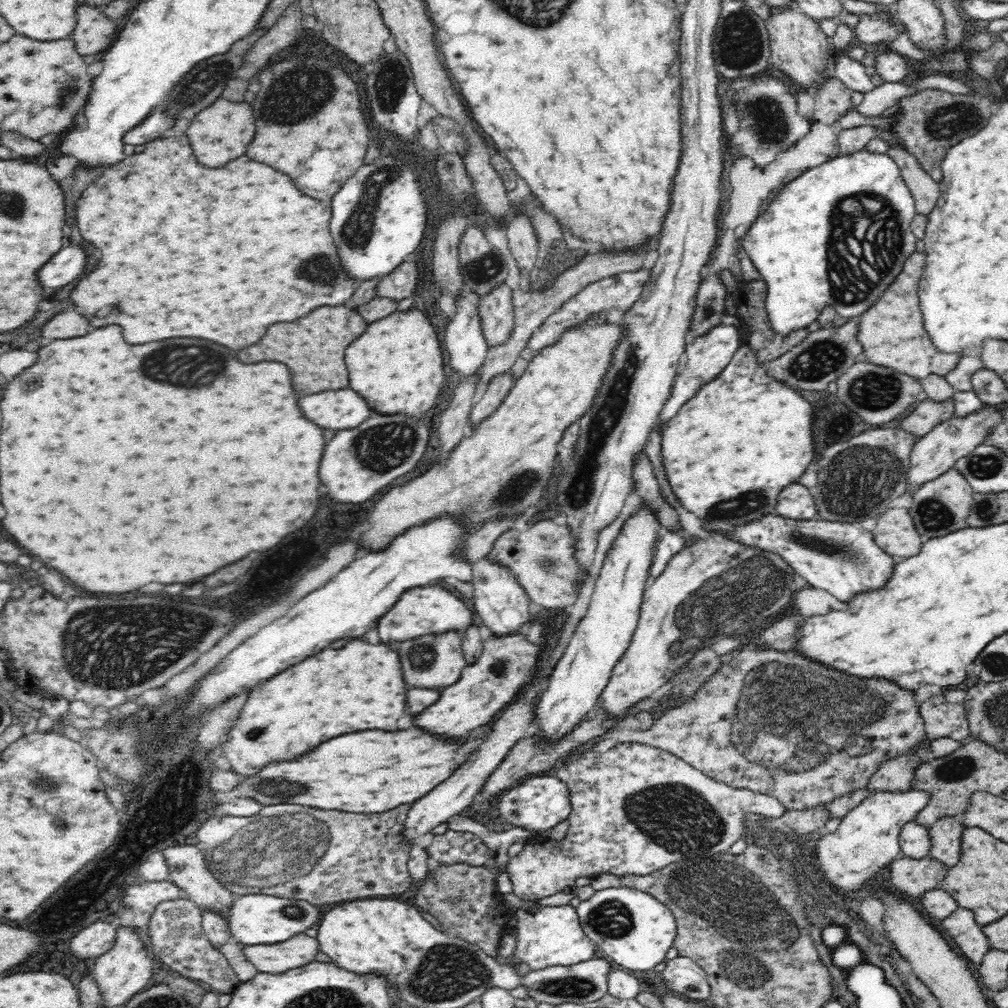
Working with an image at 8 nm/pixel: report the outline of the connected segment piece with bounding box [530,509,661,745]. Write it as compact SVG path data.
M643 509L626 521L607 552L586 616L578 623L532 712L533 732L530 735L539 740L536 745L553 745L572 734L582 720L598 707L611 672L628 648L637 627L652 564L652 550L660 528L655 516Z

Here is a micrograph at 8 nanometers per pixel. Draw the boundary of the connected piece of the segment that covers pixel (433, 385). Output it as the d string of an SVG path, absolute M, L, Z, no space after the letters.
M416 307L393 312L372 322L366 332L346 348L350 388L360 392L374 412L419 417L430 410L440 396L446 382L442 350L436 330L426 316L428 314Z

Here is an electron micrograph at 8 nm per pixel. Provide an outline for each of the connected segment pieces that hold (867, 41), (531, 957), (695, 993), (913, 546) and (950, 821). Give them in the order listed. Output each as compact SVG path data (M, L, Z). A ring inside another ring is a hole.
M860 15L860 23L854 28L856 43L861 46L891 43L898 36L899 28L889 26L882 17Z
M570 905L546 906L529 914L531 908L532 906L522 908L515 915L516 948L510 963L515 966L524 963L538 972L544 968L575 967L595 958L595 945L583 932L577 909Z
M684 957L674 958L674 960L666 959L665 962L666 970L662 972L662 980L664 981L666 989L678 997L710 1005L712 991L709 985L708 976L698 964Z
M890 508L877 520L871 533L876 545L887 555L898 561L916 556L920 552L924 542L915 529L908 509Z
M940 817L936 824L929 828L931 847L928 857L940 861L952 868L960 860L961 836L964 826L958 817Z

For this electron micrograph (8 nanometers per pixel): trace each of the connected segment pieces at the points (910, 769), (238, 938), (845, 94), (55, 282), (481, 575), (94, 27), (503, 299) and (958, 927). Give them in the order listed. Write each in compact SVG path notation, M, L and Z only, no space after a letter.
M926 738L921 748L922 751L919 752L920 757L918 755L902 755L901 757L890 759L880 766L865 787L868 794L906 792L910 790L916 766L930 757L928 752L929 744L930 740Z
M256 892L235 896L228 911L227 921L232 941L238 944L277 944L308 930L320 920L320 910L303 900L286 899Z
M836 77L828 79L814 95L815 121L822 124L837 124L853 109L852 92Z
M68 246L52 256L52 260L40 270L40 282L46 288L60 288L78 280L88 266L88 254L80 246Z
M480 558L472 565L474 610L482 622L492 630L492 634L512 634L521 630L530 620L528 608L531 601L518 579L507 566L502 566L493 558Z
M81 5L77 15L78 22L70 39L82 56L98 58L102 52L112 48L121 26L110 20L98 6Z
M506 283L482 297L478 314L488 348L507 343L515 325L515 309L512 290Z
M958 908L940 923L962 955L972 963L982 963L984 956L989 952L989 943L980 925L976 924L972 912Z

